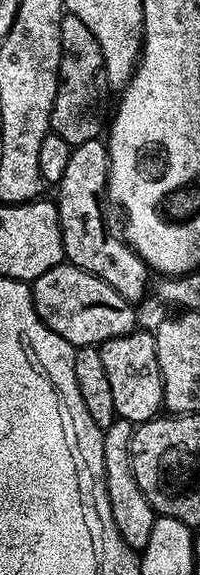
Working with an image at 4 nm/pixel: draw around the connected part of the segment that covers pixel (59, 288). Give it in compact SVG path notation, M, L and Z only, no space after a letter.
M60 264L49 268L49 272L41 272L30 287L37 316L50 330L57 332L59 338L69 340L73 347L99 346L136 329L136 307L117 296L105 280L76 266Z

